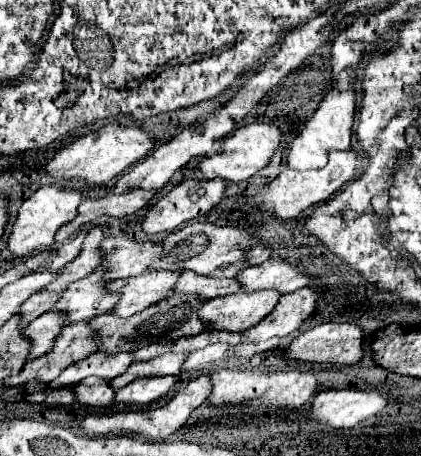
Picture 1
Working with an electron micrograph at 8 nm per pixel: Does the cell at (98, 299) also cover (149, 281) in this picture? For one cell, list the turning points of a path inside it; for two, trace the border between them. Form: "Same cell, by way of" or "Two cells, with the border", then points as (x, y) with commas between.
Two cells, with the border (108, 282), (107, 291), (109, 293), (119, 293), (120, 295), (119, 301), (115, 303), (115, 306), (112, 309)

